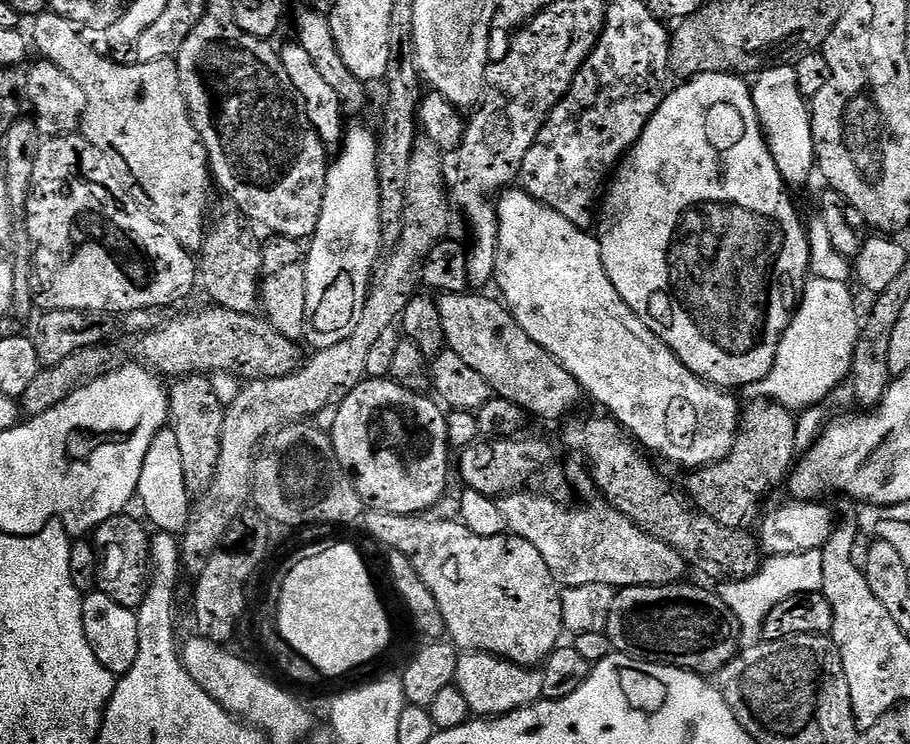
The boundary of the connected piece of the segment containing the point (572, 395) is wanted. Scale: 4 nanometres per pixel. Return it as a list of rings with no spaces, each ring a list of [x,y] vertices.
[[[444,294],[438,303],[442,314],[442,330],[447,351],[458,354],[466,366],[478,370],[482,378],[492,387],[493,393],[501,400],[509,400],[519,406],[529,417],[537,416],[540,420],[563,421],[576,408],[582,397],[580,383],[555,360],[518,322],[499,299],[491,300],[486,294]]]

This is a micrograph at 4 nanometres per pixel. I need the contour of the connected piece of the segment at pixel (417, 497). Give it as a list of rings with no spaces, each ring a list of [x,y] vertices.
[[[366,378],[335,409],[336,417],[332,420],[332,428],[330,427],[334,454],[345,472],[352,477],[352,483],[355,484],[358,494],[364,499],[365,505],[371,511],[398,514],[399,516],[418,516],[427,513],[429,511],[427,508],[434,507],[443,498],[444,491],[448,488],[448,452],[450,453],[448,418],[445,409],[431,395],[429,395],[430,397],[424,395],[428,394],[423,391],[412,392],[408,388],[403,388],[391,378]]]

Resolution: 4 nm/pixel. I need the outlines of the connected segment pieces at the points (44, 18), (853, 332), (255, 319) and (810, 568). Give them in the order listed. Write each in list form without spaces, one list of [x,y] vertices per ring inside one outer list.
[[[54,11],[41,12],[31,24],[30,40],[35,51],[37,48],[43,59],[49,60],[51,64],[70,74],[70,78],[74,78],[74,82],[78,82],[78,86],[82,86],[86,94],[84,116],[80,120],[80,132],[84,139],[115,157],[126,172],[128,167],[127,175],[129,177],[132,175],[137,186],[144,191],[143,199],[156,221],[166,226],[166,230],[170,230],[170,234],[178,238],[183,248],[199,249],[204,242],[206,225],[210,220],[208,195],[211,194],[212,188],[214,192],[214,177],[208,163],[208,151],[204,149],[192,115],[188,113],[188,104],[184,100],[180,71],[175,59],[115,64],[114,61],[100,56],[98,49],[91,48],[84,41],[85,33],[77,25],[71,24]]]
[[[824,276],[811,280],[803,285],[804,297],[799,297],[798,307],[780,335],[780,345],[776,347],[770,374],[766,379],[747,384],[742,389],[743,395],[748,395],[748,398],[767,398],[793,410],[812,408],[815,404],[822,403],[843,380],[845,383],[849,379],[855,346],[862,327],[861,321],[856,321],[856,304],[852,301],[852,292],[840,280],[827,280]]]
[[[207,307],[197,312],[184,312],[166,321],[161,328],[146,333],[136,344],[135,359],[164,378],[225,372],[244,382],[282,378],[300,367],[301,345],[278,334],[267,319],[256,314]]]
[[[807,552],[789,556],[768,556],[748,580],[721,583],[716,593],[736,621],[739,639],[745,645],[751,646],[761,639],[766,614],[770,614],[774,606],[778,606],[791,596],[802,596],[818,591],[820,591],[820,552]]]

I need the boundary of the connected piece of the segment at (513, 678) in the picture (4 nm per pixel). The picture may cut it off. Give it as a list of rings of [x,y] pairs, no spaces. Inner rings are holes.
[[[485,652],[463,653],[456,661],[454,683],[476,718],[505,716],[520,708],[529,708],[542,697],[542,671],[536,668],[519,668],[509,660]]]

